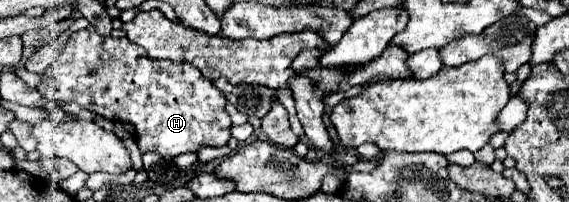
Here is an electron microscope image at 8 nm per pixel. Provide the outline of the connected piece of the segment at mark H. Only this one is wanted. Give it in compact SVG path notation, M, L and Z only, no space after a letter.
M92 25L68 37L56 61L42 75L42 83L38 91L50 101L58 101L58 103L74 101L82 109L102 115L108 121L132 123L136 127L136 143L140 151L142 153L154 151L154 153L160 153L164 159L166 157L170 159L188 151L198 151L200 147L206 147L206 145L222 147L230 139L232 121L224 109L226 95L218 91L210 79L202 77L202 73L198 73L194 65L190 65L188 61L174 63L170 59L154 61L146 57L142 47L134 45L126 37L124 39L116 39L112 35L102 37L96 33Z

